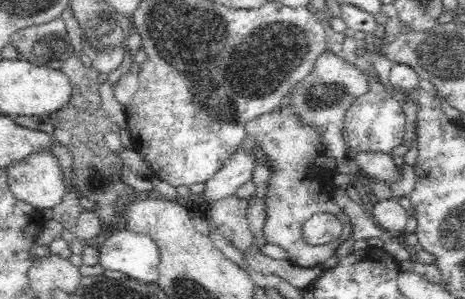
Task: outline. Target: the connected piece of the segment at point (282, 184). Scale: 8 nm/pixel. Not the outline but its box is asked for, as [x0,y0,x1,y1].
[246,104,353,268]

